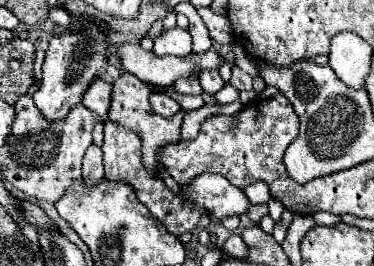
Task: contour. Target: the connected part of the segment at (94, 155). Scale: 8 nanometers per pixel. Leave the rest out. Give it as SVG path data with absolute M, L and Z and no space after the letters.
M91 145L83 157L83 179L89 181L91 185L97 183L99 179L103 179L103 155L101 155L101 147L99 145Z

